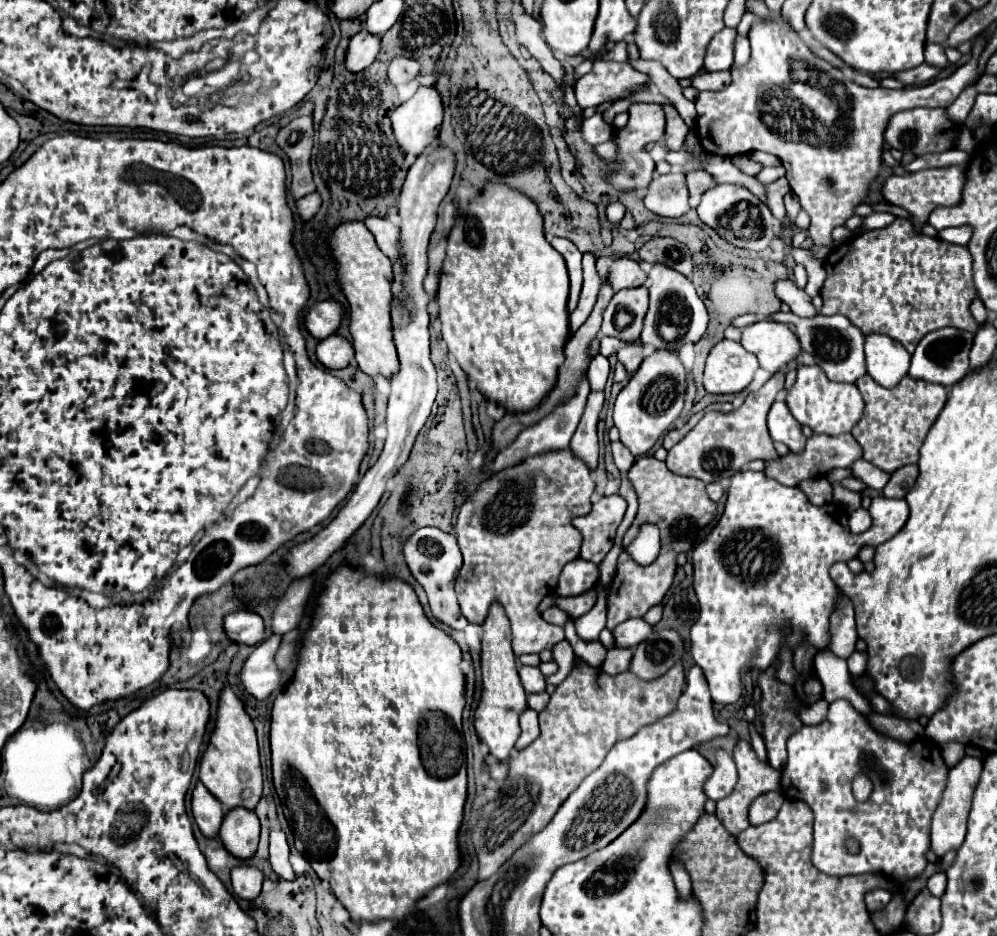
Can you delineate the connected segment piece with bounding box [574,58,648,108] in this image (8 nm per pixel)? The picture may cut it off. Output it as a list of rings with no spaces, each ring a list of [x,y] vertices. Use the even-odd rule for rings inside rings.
[[[594,60],[592,72],[582,76],[574,90],[580,108],[600,106],[602,102],[622,98],[628,94],[630,86],[648,82],[648,76],[634,70],[628,62],[612,62],[612,60]]]

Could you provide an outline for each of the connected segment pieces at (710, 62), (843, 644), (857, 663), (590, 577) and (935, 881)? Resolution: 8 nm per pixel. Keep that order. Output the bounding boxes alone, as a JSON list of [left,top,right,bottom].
[[704,28,736,72],[830,600,858,658],[848,650,868,676],[556,558,598,596],[928,872,946,896]]

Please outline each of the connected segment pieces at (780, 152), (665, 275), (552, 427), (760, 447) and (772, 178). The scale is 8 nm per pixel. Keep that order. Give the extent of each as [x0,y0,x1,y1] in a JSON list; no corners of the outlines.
[[696,16,980,248],[640,264,708,348],[492,378,590,474],[666,372,784,484],[754,166,784,184]]

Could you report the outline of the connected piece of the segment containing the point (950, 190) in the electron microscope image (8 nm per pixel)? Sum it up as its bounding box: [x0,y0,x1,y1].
[882,166,966,230]

